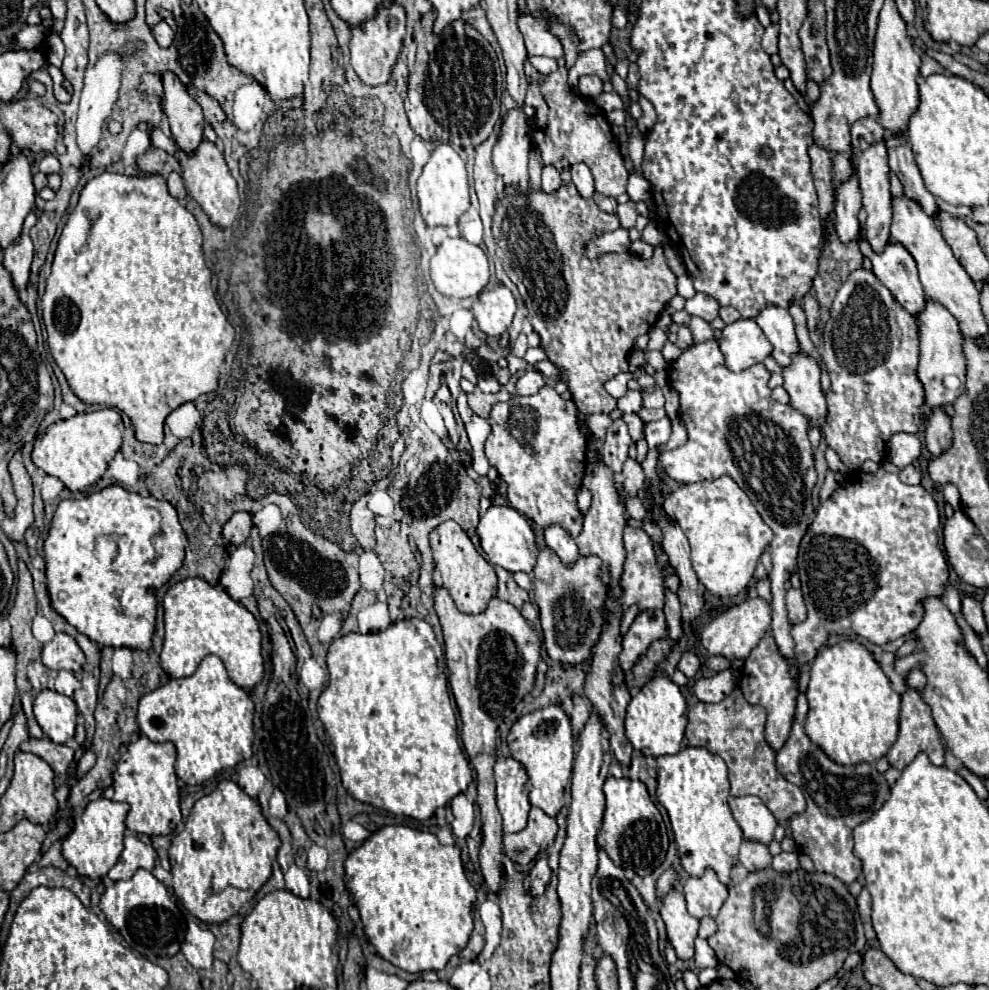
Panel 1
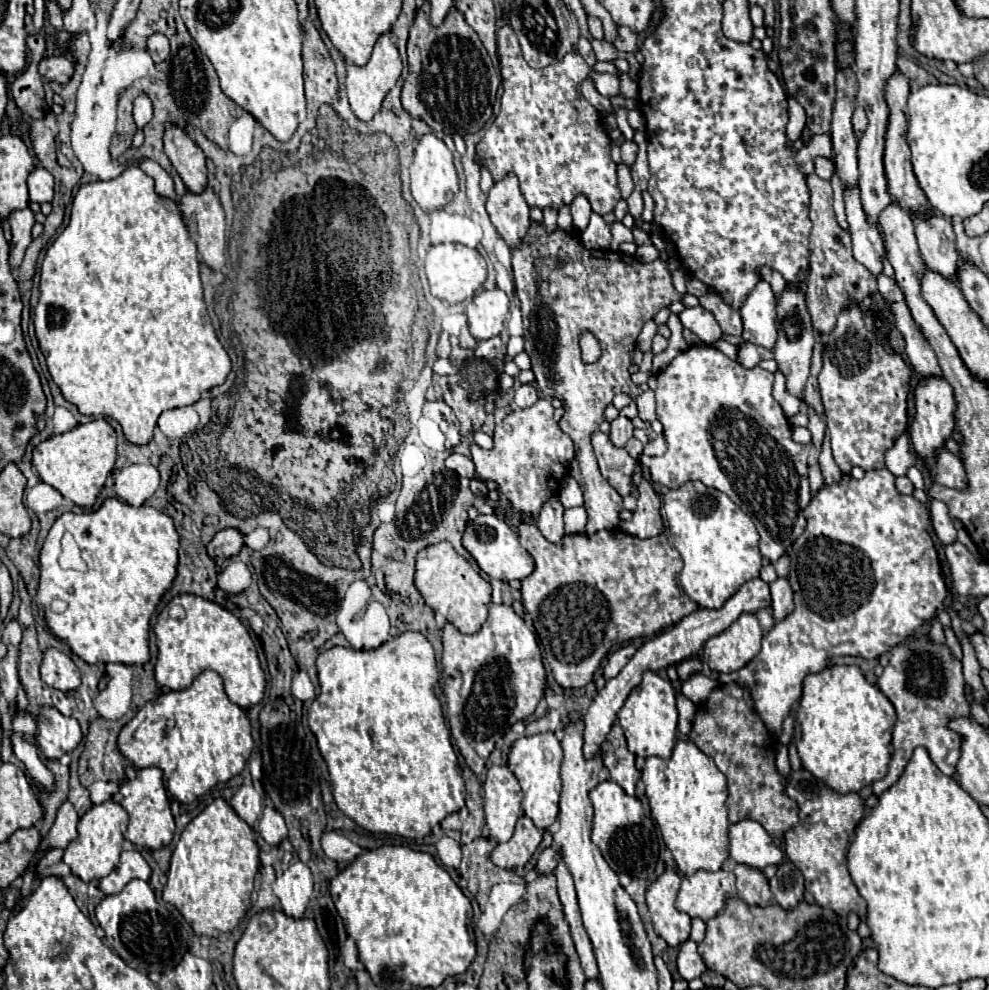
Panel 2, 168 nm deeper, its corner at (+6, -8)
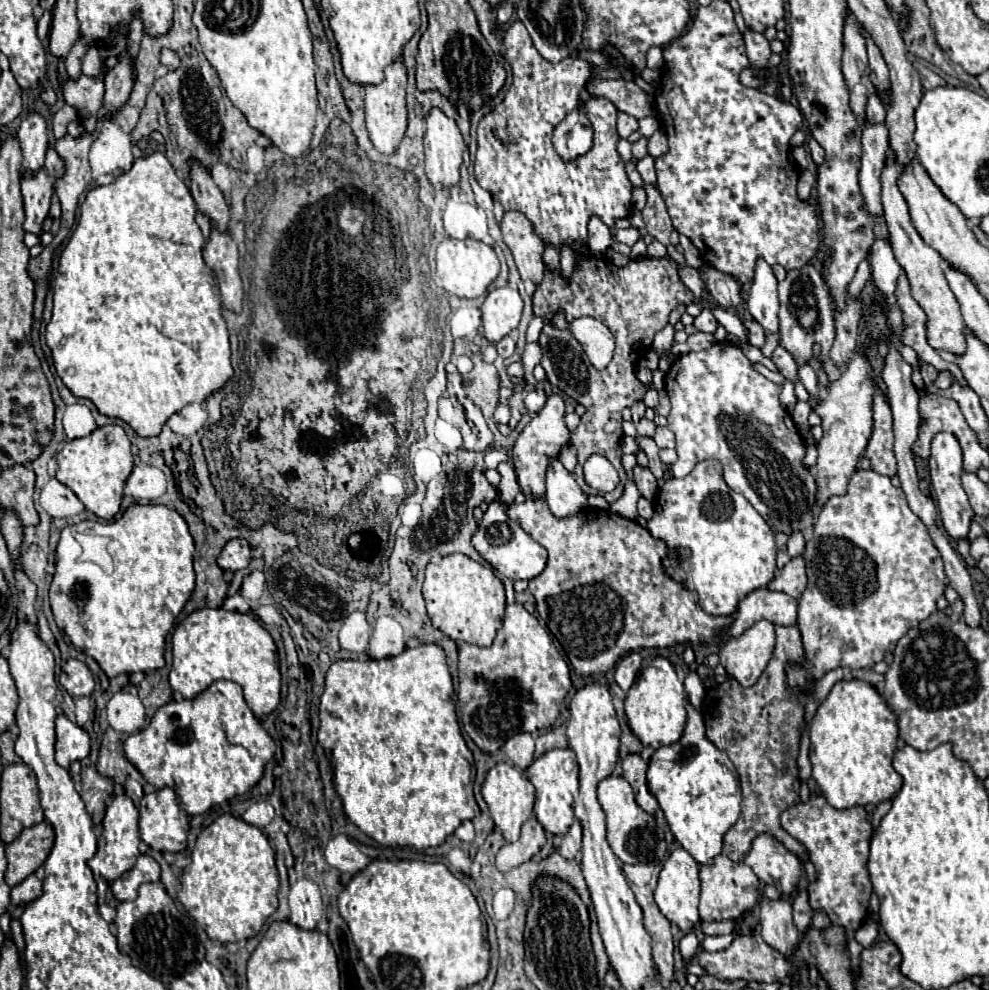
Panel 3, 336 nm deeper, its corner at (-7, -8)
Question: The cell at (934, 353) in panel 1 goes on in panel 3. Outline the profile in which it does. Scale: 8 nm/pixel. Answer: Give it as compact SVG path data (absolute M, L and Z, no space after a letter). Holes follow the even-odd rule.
M939 432L935 434L935 438L931 440L931 456L927 460L929 472L931 472L931 486L935 490L937 496L937 504L939 504L939 516L943 522L943 528L947 530L951 540L957 538L967 538L969 534L969 524L973 520L973 510L969 506L967 494L961 488L961 472L963 472L963 454L961 454L961 446L959 440L953 434L947 432Z

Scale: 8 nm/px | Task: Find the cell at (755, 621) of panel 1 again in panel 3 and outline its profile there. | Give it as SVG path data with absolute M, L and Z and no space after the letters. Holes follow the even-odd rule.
M767 620L755 622L741 636L721 642L719 662L743 686L757 682L775 646L775 628Z

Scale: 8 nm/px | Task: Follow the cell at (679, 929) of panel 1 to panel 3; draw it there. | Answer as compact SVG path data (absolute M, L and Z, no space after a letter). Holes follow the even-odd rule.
M675 848L667 862L663 864L663 870L659 874L659 884L655 888L655 902L661 910L661 914L675 924L679 930L689 932L701 918L697 912L699 904L699 864L683 850Z

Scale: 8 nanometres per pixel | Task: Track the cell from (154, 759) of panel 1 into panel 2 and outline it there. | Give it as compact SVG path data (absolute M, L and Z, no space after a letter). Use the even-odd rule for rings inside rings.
M158 768L138 770L136 778L122 784L118 794L114 794L112 800L118 802L120 806L124 806L124 810L130 816L130 824L124 834L126 840L130 840L138 848L150 848L150 850L158 850L158 848L164 848L170 844L170 840L174 836L174 816L170 812L170 800L166 796L162 770L158 770Z

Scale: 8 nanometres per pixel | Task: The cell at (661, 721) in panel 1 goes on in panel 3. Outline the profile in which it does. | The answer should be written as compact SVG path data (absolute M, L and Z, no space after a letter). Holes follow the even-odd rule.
M655 658L645 664L639 678L631 686L625 698L625 714L629 720L629 728L633 734L641 740L643 746L659 748L659 746L671 746L671 742L677 742L683 734L683 726L687 722L687 696L683 682L679 680L675 668L665 658Z

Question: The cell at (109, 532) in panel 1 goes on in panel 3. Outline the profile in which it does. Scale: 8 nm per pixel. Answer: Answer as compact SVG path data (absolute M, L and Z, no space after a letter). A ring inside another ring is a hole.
M131 504L121 518L109 522L81 522L69 526L61 532L57 544L57 562L55 574L49 588L49 600L53 608L53 618L57 626L69 636L77 650L83 650L87 656L93 656L103 672L113 678L121 672L149 672L165 666L165 636L173 628L173 622L195 586L193 572L193 538L189 534L187 522L175 510L157 504ZM75 532L89 532L111 538L109 554L115 562L115 570L107 576L101 568L89 562L79 562L81 546L75 540Z

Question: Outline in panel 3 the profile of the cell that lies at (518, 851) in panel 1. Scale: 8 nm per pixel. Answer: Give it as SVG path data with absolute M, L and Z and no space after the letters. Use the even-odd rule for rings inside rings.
M531 816L521 830L521 838L513 844L505 844L497 854L497 868L501 872L507 872L511 868L517 868L523 862L529 862L545 844L545 830L537 822L535 816Z

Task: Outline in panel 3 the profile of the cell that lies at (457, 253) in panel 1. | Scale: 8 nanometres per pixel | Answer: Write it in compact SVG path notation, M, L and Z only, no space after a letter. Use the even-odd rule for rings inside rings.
M445 238L437 246L437 272L435 272L435 284L449 292L451 296L459 298L479 298L487 292L487 286L497 278L499 274L499 260L491 246L477 242L477 240L455 240Z

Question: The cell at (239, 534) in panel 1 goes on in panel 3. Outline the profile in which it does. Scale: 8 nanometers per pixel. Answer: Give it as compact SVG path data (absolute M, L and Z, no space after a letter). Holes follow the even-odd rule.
M235 538L235 540L227 542L217 558L217 564L223 570L231 570L231 572L247 568L249 562L251 562L251 546L243 538Z

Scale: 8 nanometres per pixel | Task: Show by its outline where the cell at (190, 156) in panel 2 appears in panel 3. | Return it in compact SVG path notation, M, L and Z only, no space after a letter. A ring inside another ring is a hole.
M191 162L191 196L197 208L209 216L209 220L217 222L221 230L227 230L229 206L211 174L207 174L207 170L199 166L199 162Z

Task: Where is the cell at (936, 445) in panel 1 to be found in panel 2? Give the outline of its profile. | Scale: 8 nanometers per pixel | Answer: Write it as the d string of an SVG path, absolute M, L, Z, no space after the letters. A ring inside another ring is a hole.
M942 450L942 454L938 454L938 474L934 476L934 482L956 490L966 490L968 478L964 466L952 452Z

